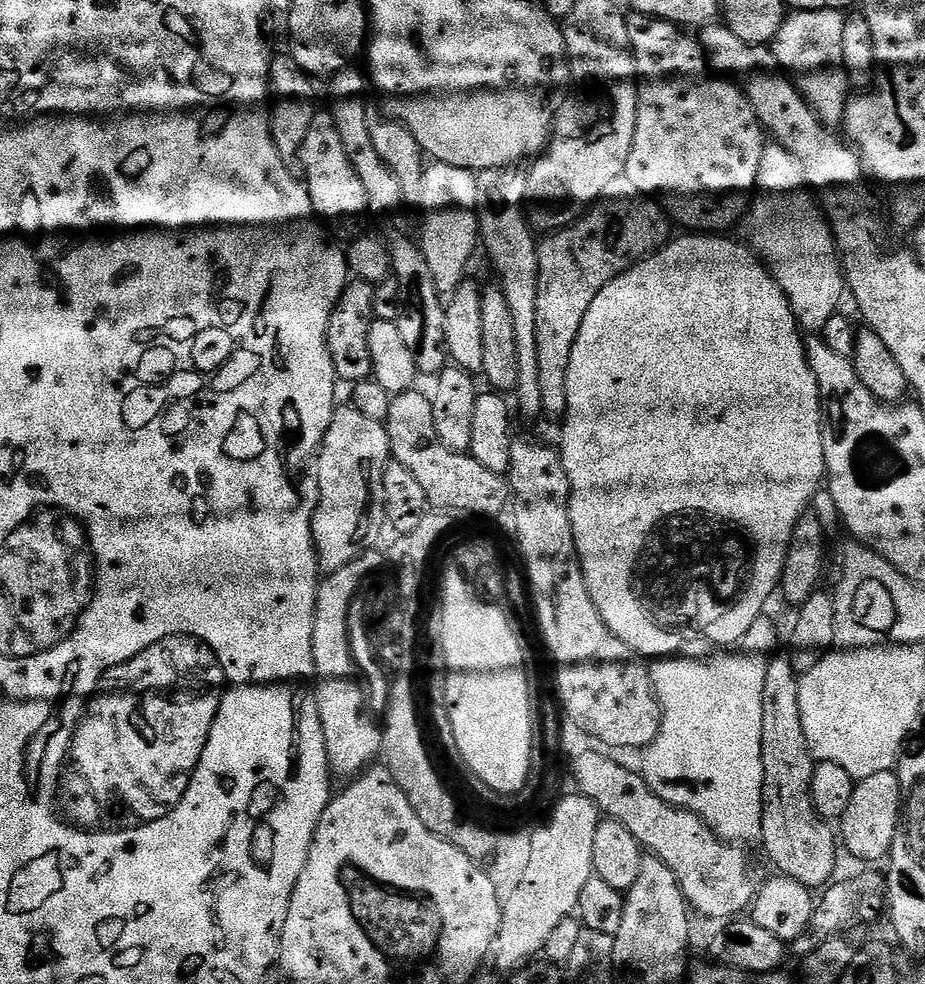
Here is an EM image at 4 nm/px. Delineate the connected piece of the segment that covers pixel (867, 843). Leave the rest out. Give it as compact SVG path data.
M895 771L870 774L870 778L857 783L854 798L850 798L850 806L838 822L838 836L842 841L843 851L845 848L856 860L883 861L891 853L901 815L900 780Z

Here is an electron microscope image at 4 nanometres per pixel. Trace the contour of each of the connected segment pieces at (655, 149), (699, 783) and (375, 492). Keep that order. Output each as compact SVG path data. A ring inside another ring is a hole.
M640 12L631 13L627 21L628 43L636 60L638 110L634 146L630 146L624 175L684 230L696 234L727 233L727 228L745 219L750 208L748 191L753 191L758 182L758 166L762 164L766 147L766 133L760 127L760 119L754 114L743 88L710 71L699 39L692 37L691 40L683 27Z
M767 615L759 616L750 626L747 636L744 637L743 647L748 647L752 652L740 652L735 656L735 651L720 650L717 656L708 656L705 660L695 660L692 656L684 656L681 660L677 658L660 658L651 665L652 689L656 691L656 697L660 703L660 733L656 741L643 753L644 768L642 775L650 790L658 798L662 798L668 804L676 808L685 808L687 812L693 812L695 816L701 816L705 822L712 827L712 833L719 840L726 840L729 844L737 846L749 846L756 844L762 834L762 786L764 785L764 767L762 766L762 686L766 683L766 666L769 657L760 652L771 653L776 644L776 628L768 621Z
M354 406L337 407L336 412L332 415L330 426L324 435L324 442L318 449L318 459L316 464L316 476L320 479L320 501L315 501L314 511L312 513L312 541L316 547L316 561L320 564L321 573L337 572L342 570L342 566L346 566L350 562L357 560L359 556L363 556L365 552L374 549L378 537L379 527L384 522L384 491L382 490L382 478L386 474L386 466L390 462L390 449L388 447L388 429L381 421L374 418L366 418L364 414L357 410Z

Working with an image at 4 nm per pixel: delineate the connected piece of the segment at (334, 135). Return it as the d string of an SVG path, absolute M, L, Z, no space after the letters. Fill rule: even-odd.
M317 110L314 114L314 122L310 122L310 130L306 130L306 139L302 141L298 168L304 171L302 180L308 189L313 213L321 221L356 220L363 212L369 211L366 190L362 187L354 166L350 166L346 150L342 150L342 138L338 135L338 128L334 126L331 111Z

